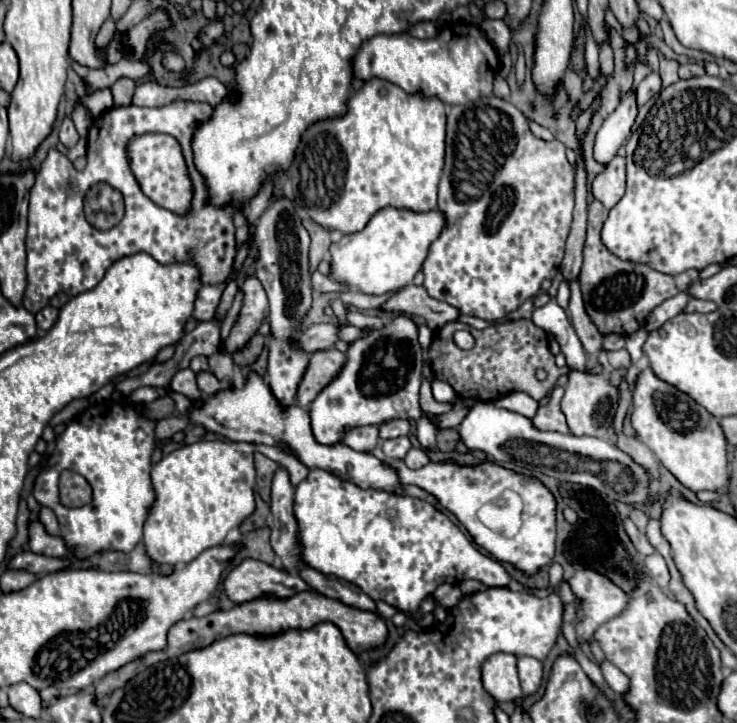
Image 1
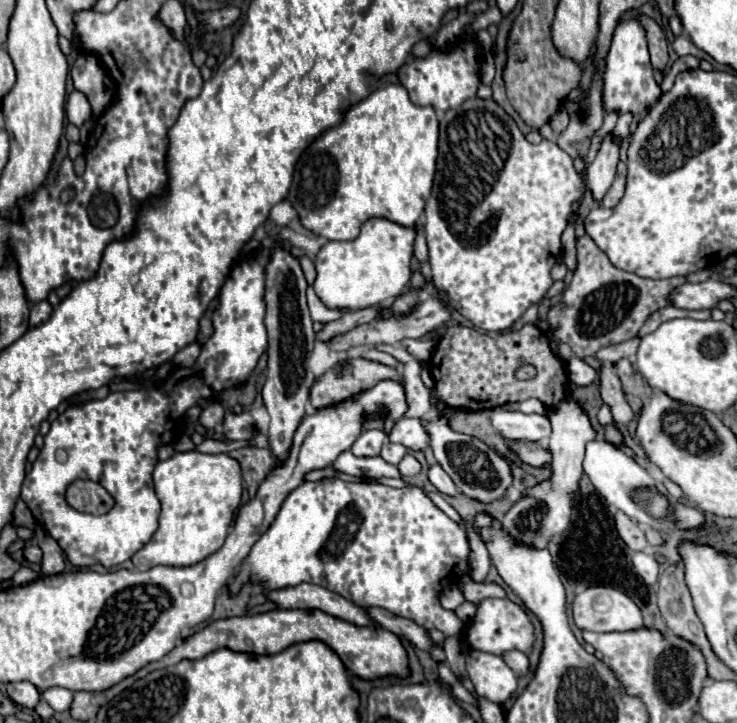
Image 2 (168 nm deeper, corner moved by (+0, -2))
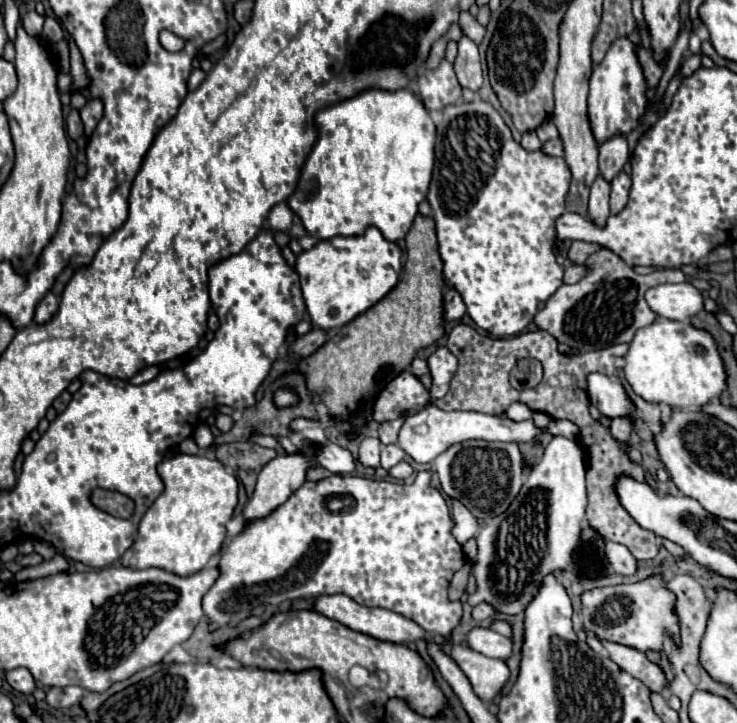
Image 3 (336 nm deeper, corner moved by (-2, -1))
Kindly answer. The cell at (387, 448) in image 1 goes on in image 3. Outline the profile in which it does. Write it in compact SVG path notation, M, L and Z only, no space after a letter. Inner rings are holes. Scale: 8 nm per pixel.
M384 445L382 447L382 467L384 469L392 469L396 463L400 463L406 457L406 453L402 451L402 447L398 445Z

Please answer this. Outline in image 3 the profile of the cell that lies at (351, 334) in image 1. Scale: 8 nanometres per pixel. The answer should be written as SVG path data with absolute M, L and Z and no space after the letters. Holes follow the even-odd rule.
M404 417L382 423L380 429L378 429L378 437L380 437L380 441L382 441L384 445L388 445L388 443L396 443L396 441L398 441L398 431L400 431L402 423L404 423Z

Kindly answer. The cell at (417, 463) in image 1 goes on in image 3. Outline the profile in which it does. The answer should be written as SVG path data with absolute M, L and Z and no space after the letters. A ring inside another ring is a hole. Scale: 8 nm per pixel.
M402 461L402 463L398 463L398 465L394 465L392 469L390 469L390 475L394 477L394 479L406 479L406 477L410 477L414 473L414 469L406 463L406 461Z

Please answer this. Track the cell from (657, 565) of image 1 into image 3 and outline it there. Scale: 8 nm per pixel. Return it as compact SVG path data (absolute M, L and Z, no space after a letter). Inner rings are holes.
M606 543L606 557L610 567L620 575L634 575L638 571L638 561L630 555L628 547L622 547L620 543Z

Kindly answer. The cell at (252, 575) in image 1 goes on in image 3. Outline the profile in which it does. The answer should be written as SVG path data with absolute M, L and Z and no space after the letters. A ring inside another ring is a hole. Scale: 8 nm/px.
M318 595L318 599L314 599L314 609L354 631L360 631L360 633L366 633L370 637L376 637L376 639L382 639L382 641L392 641L392 643L408 643L408 641L414 641L414 639L422 639L426 637L426 631L416 625L414 621L410 619L404 619L402 615L394 613L394 611L388 611L388 609L378 609L378 607L364 607L360 603L356 603L354 599L350 599L348 595Z

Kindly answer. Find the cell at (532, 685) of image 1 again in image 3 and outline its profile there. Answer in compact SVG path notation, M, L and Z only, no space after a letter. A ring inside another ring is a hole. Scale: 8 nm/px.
M476 627L468 633L466 637L470 649L476 649L488 657L496 657L496 659L510 659L512 657L512 641L506 639L504 635L498 635L492 629L486 627Z

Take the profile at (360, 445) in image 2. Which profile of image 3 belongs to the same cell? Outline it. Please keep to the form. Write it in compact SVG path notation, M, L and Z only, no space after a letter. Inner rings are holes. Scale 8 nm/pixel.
M378 437L362 439L360 451L358 451L358 461L368 467L378 467L380 465L380 447L382 447L382 443Z

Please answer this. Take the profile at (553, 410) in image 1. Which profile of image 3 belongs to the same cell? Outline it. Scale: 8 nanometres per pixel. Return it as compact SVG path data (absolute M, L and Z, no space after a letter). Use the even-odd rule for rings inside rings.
M428 403L418 413L408 415L398 437L398 445L418 463L432 463L442 451L446 451L452 443L464 441L464 439L484 439L484 441L512 441L512 443L526 443L532 441L540 433L561 435L567 438L578 438L579 428L569 420L552 419L546 429L540 429L534 425L532 419L528 421L512 421L508 417L496 417L496 415L484 415L474 411L442 411L434 403Z

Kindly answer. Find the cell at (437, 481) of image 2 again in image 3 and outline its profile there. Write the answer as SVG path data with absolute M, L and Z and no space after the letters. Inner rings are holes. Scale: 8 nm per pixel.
M450 499L450 509L452 509L452 519L454 519L454 537L458 543L466 543L470 537L474 537L478 533L478 523L476 517L458 501L458 499Z

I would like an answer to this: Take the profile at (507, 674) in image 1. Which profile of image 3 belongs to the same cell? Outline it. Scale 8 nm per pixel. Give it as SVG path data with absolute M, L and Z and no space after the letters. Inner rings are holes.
M454 645L450 655L470 679L474 693L486 703L490 703L510 679L510 669L502 659L492 659L460 645Z

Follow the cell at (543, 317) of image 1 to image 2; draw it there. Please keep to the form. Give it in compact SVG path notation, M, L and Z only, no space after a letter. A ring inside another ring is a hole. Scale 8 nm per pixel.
M572 356L566 362L566 370L568 370L568 378L576 384L576 386L590 386L592 382L596 382L596 370L592 366L588 366L582 358Z

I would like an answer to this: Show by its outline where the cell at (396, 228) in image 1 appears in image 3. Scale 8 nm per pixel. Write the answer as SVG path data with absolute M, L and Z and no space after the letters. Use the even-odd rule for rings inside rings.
M368 227L362 235L332 237L318 241L312 249L302 251L296 259L306 309L314 327L336 329L350 323L356 315L370 309L386 297L398 283L402 273L402 249L384 239L378 227Z

